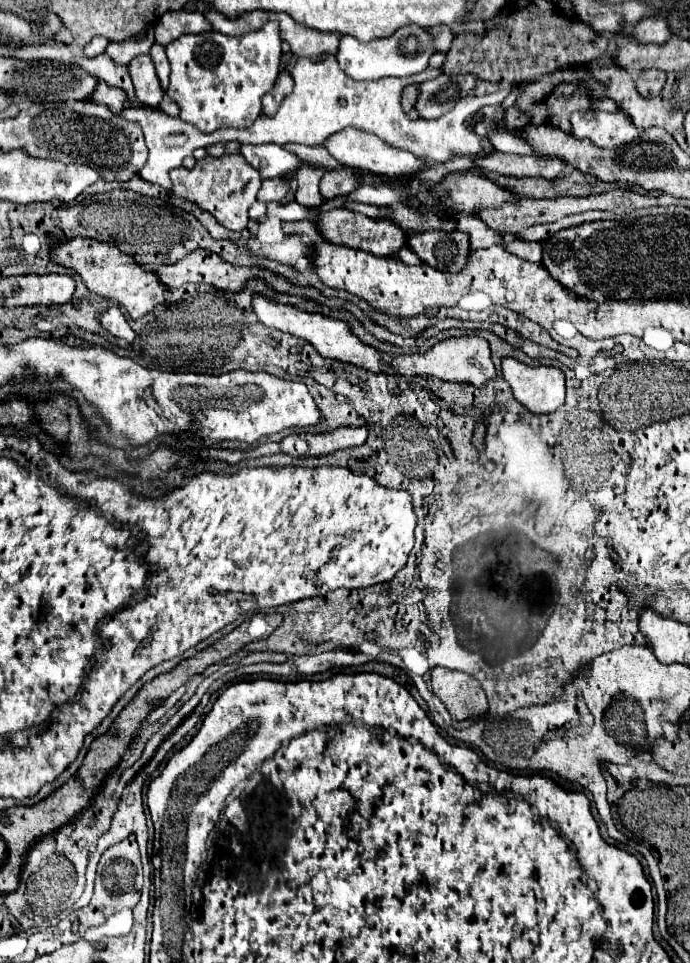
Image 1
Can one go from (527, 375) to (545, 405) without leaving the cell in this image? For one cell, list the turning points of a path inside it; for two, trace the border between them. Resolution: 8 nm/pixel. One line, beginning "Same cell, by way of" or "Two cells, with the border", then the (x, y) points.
Same cell, by way of (548, 391)

